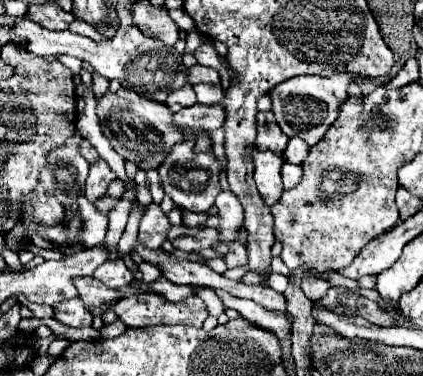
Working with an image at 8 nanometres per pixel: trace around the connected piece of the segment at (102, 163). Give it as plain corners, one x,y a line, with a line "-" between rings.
97,159
95,163
91,163
89,177
87,177
87,183
85,183
85,195
89,197
89,201
99,199
113,179
117,179
117,175
107,165
105,159

